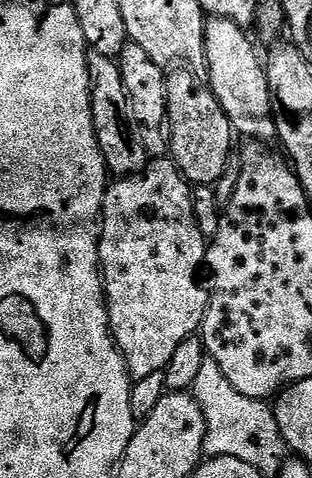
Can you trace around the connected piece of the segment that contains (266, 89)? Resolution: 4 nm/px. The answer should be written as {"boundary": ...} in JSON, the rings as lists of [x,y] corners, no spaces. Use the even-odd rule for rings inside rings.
{"boundary":[[[209,17],[204,23],[203,65],[208,65],[206,85],[218,100],[237,135],[265,144],[276,138],[276,119],[272,116],[272,93],[267,69],[256,55],[256,46],[248,39],[249,31],[234,20]]]}

